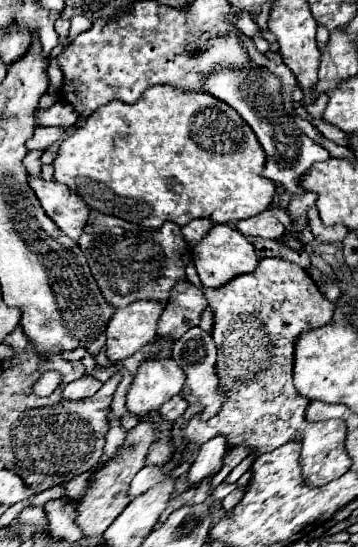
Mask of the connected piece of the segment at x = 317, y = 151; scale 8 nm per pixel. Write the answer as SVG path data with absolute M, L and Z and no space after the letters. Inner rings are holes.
M252 64L240 68L240 70L232 70L232 68L222 68L214 74L208 76L208 80L202 86L204 92L212 94L214 98L226 102L228 106L232 106L244 120L246 124L252 128L252 132L256 134L264 154L266 154L266 166L262 170L262 176L282 184L284 192L278 194L274 198L274 202L280 204L280 210L288 212L288 204L292 200L292 196L300 196L304 194L304 190L298 186L300 176L314 164L314 162L322 162L326 160L330 154L318 146L314 140L310 140L290 118L290 114L286 112L284 106L284 98L282 98L282 82L278 76L274 76L272 72L264 72L264 80L262 80L262 70Z

